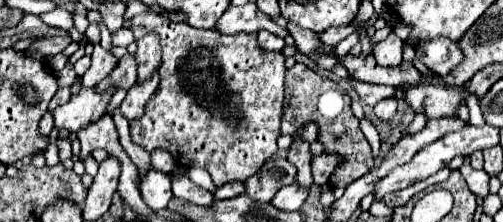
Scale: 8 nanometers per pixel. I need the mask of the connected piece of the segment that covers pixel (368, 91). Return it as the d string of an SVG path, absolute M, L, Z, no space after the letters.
M351 79L351 85L357 91L357 95L371 107L381 99L395 97L395 87L389 87L389 85L371 85L371 83L355 81L355 79Z

